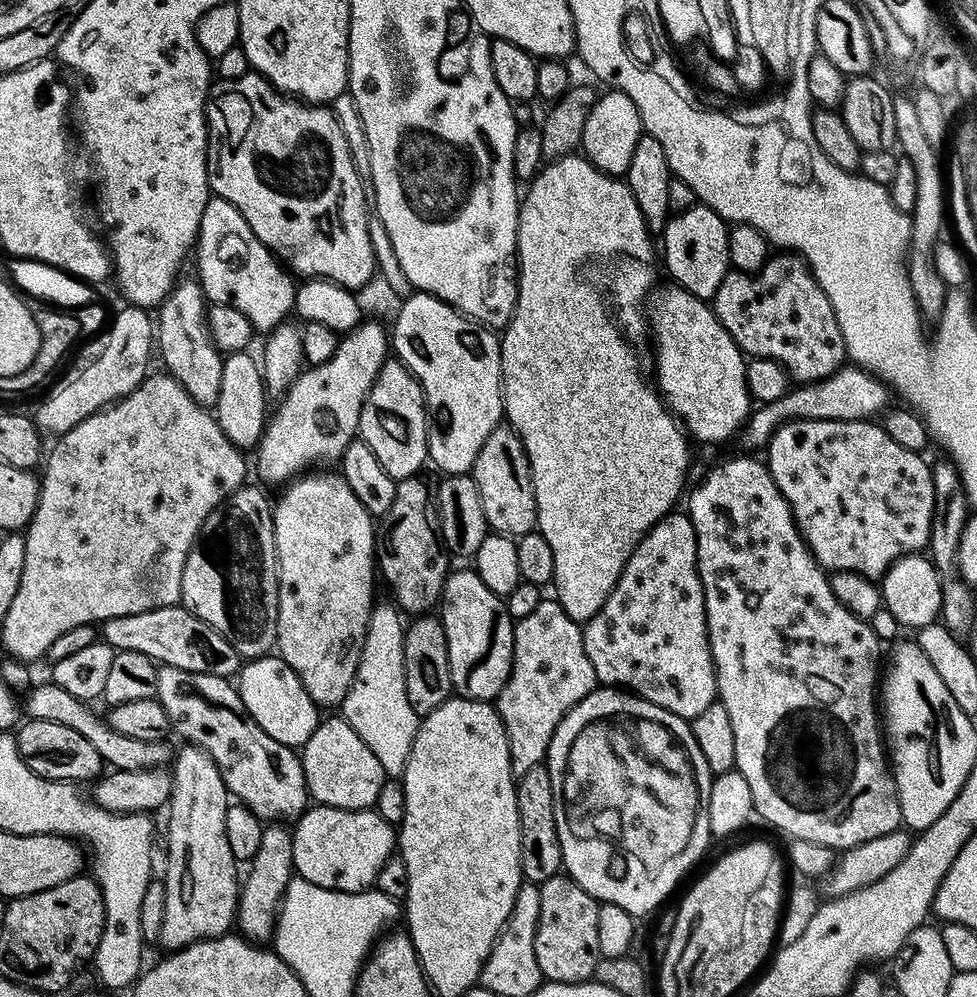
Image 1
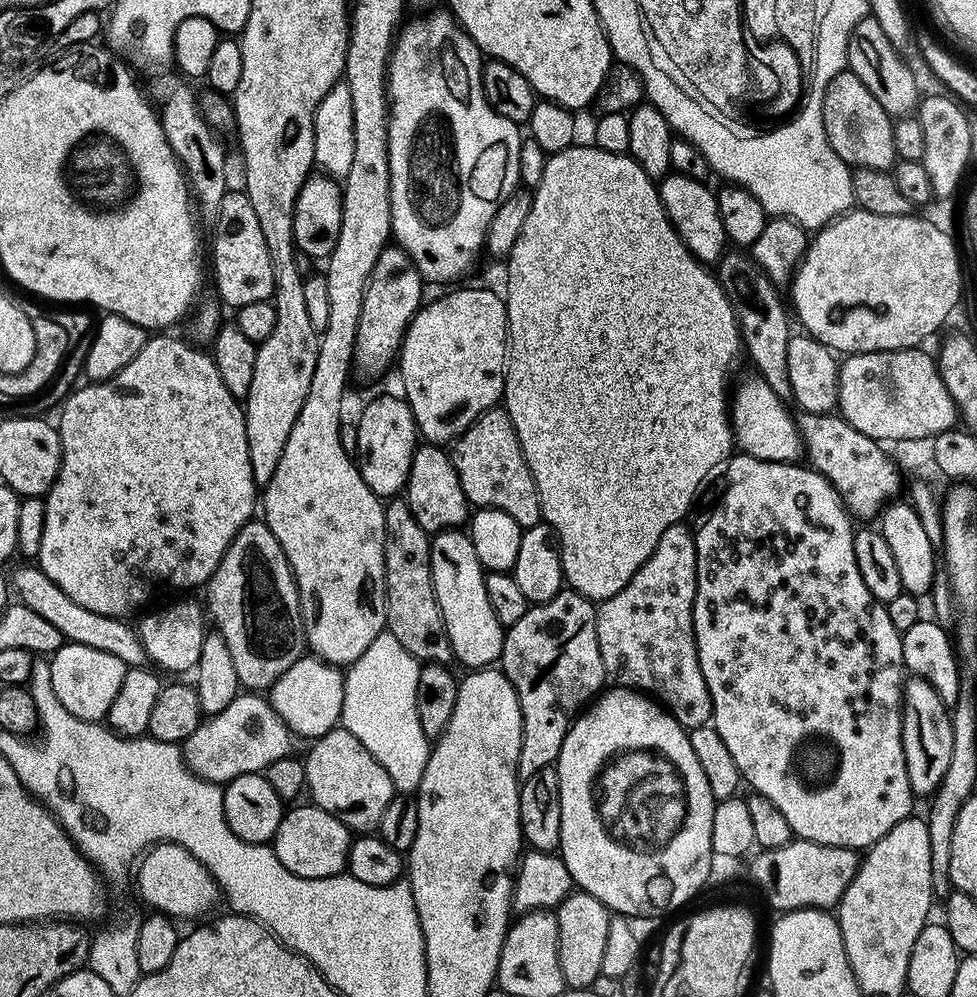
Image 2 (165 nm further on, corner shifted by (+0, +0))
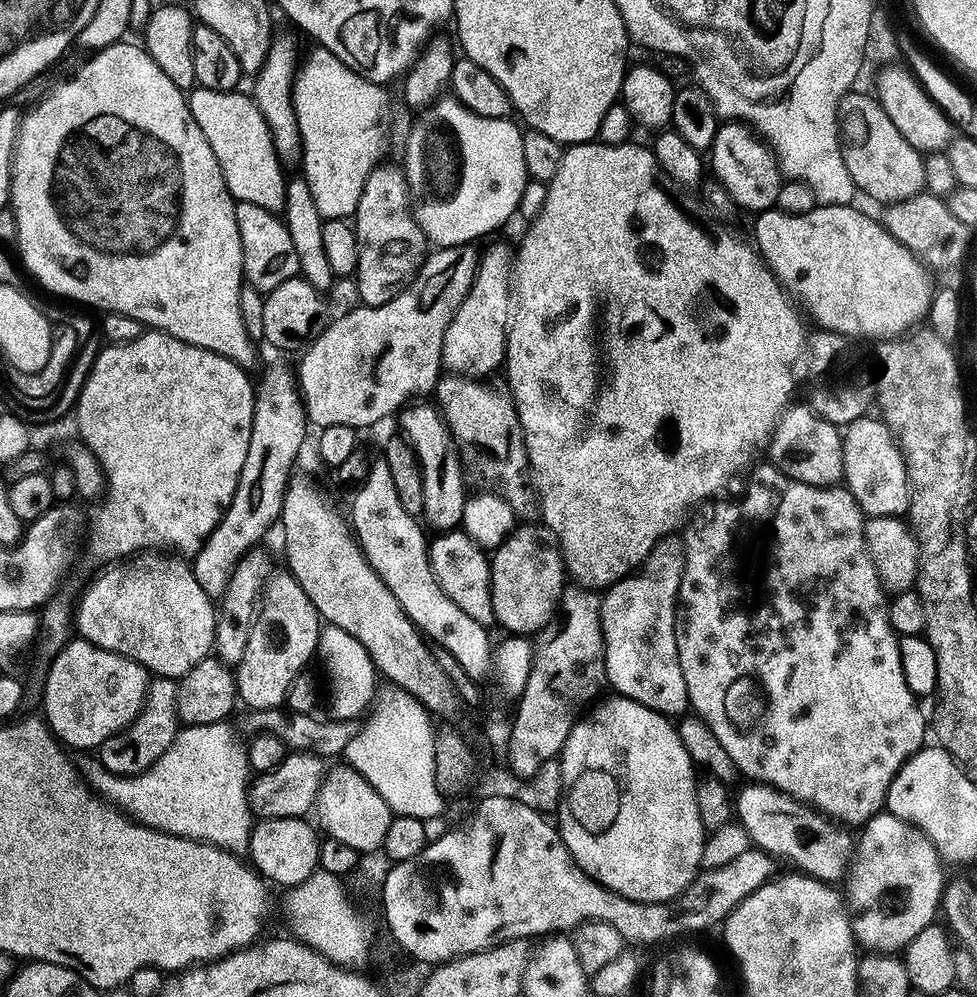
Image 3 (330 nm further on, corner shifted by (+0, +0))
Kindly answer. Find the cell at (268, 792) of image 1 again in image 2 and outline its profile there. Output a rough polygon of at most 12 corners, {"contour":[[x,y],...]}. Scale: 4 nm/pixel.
{"contour":[[39,570],[18,596],[62,630],[70,644],[94,646],[126,666],[145,663],[127,619],[78,606]]}

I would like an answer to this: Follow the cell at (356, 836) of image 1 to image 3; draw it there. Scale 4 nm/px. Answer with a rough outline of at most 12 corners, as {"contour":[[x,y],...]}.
{"contour":[[299,816],[253,823],[247,853],[265,881],[319,869],[321,837]]}

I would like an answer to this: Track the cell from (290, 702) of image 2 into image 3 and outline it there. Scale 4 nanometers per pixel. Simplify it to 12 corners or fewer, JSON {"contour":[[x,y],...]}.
{"contour":[[324,626],[318,656],[331,719],[363,717],[376,664],[346,630]]}

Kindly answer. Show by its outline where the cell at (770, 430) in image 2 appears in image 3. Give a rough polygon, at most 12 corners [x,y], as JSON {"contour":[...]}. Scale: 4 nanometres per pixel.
{"contour":[[807,403],[784,411],[766,456],[816,488],[844,479],[837,425]]}

